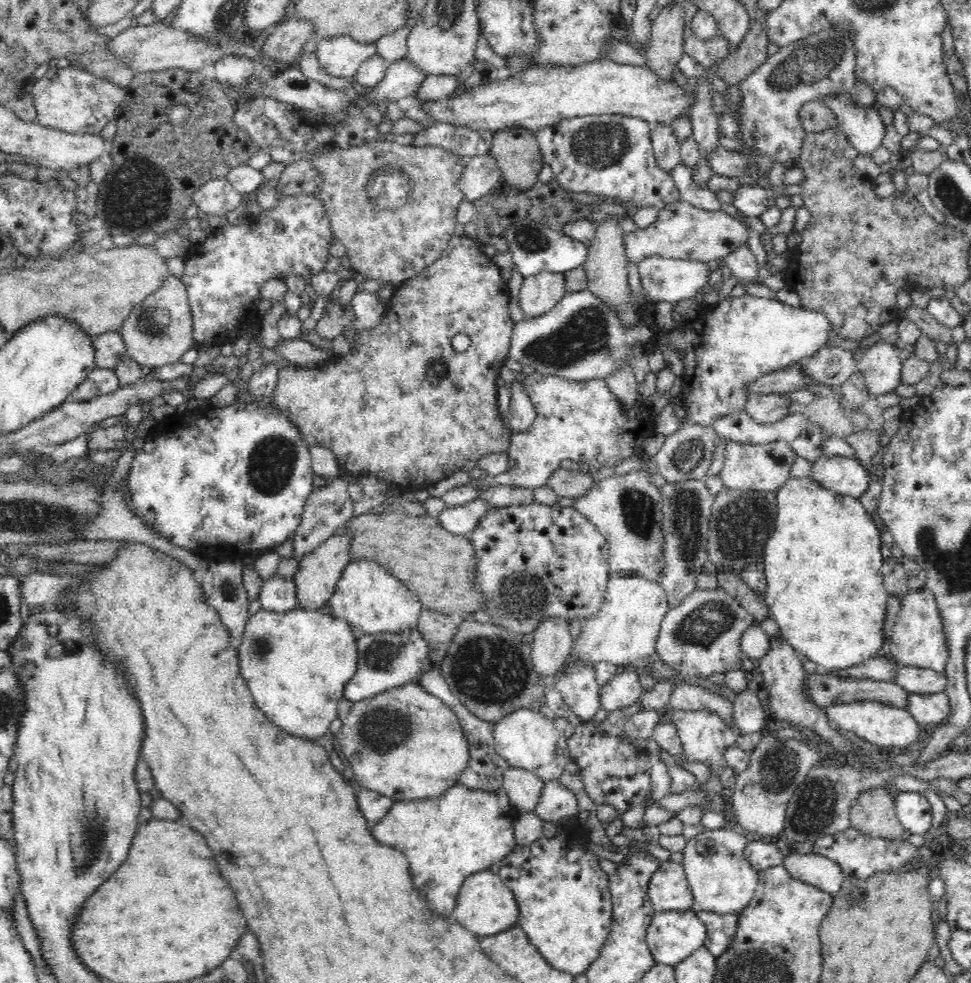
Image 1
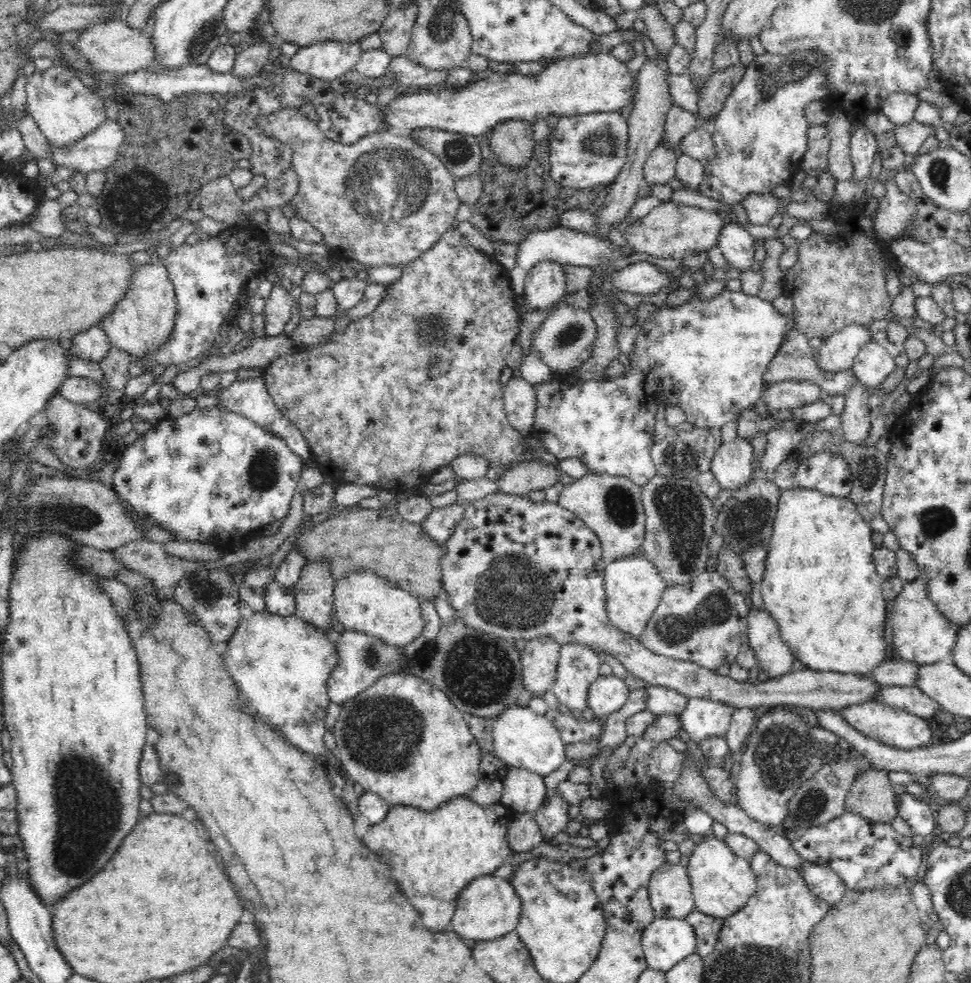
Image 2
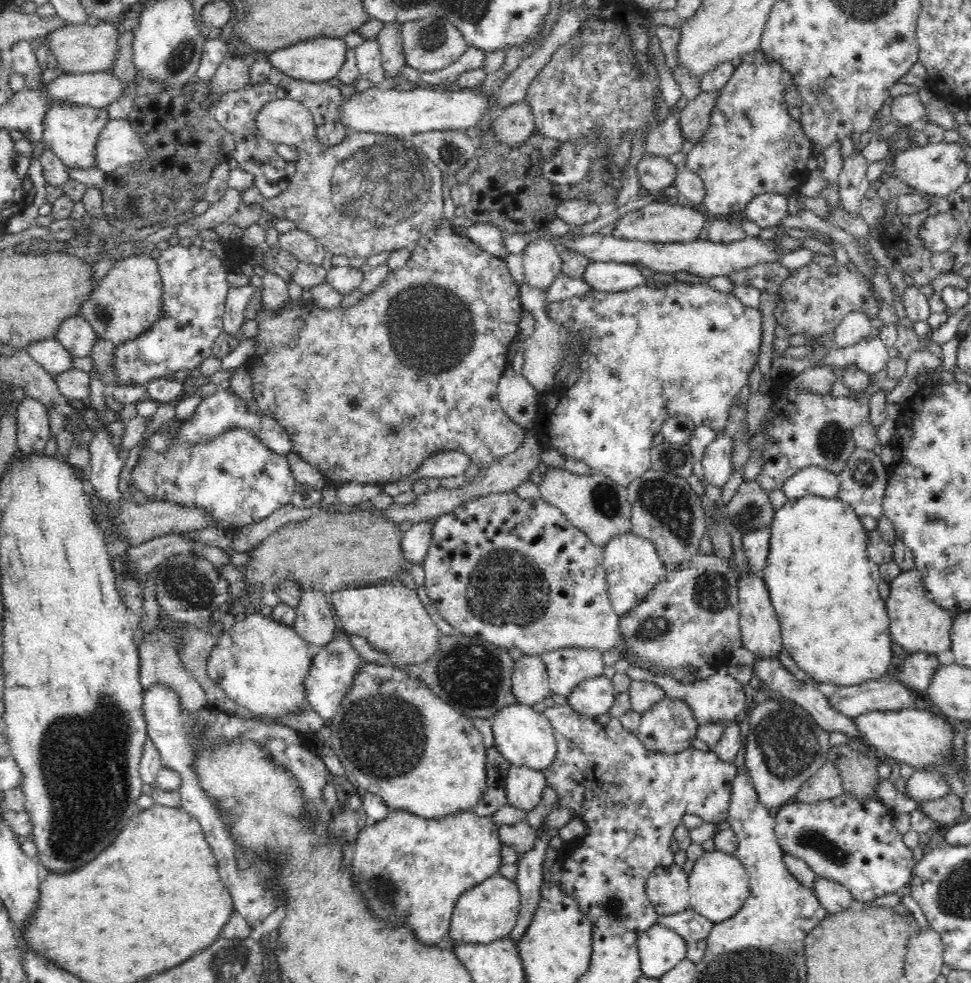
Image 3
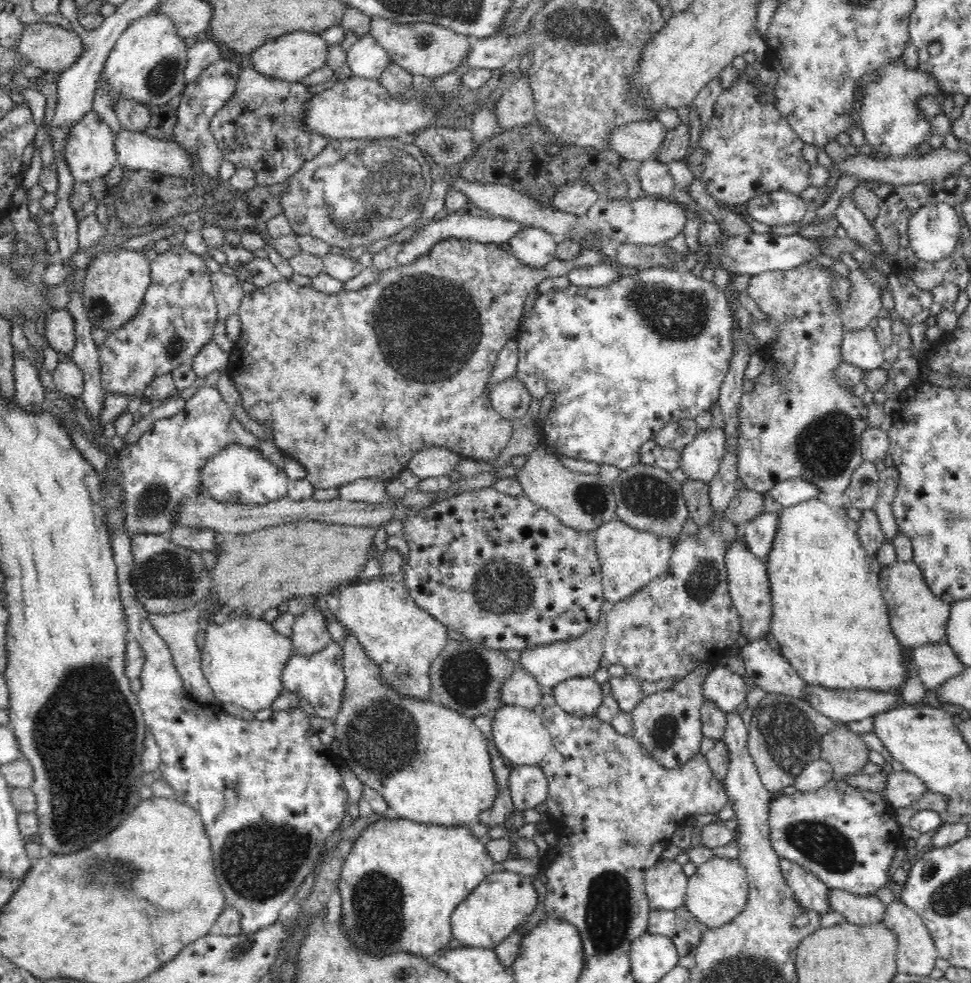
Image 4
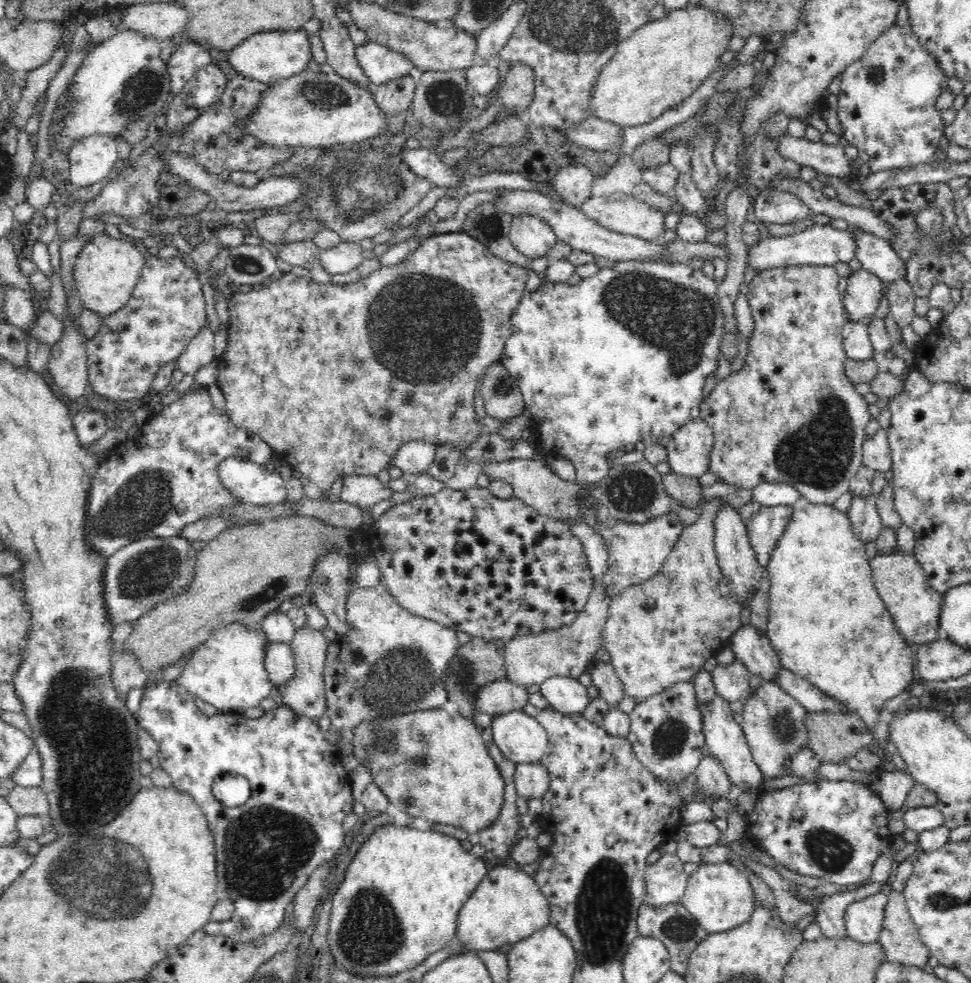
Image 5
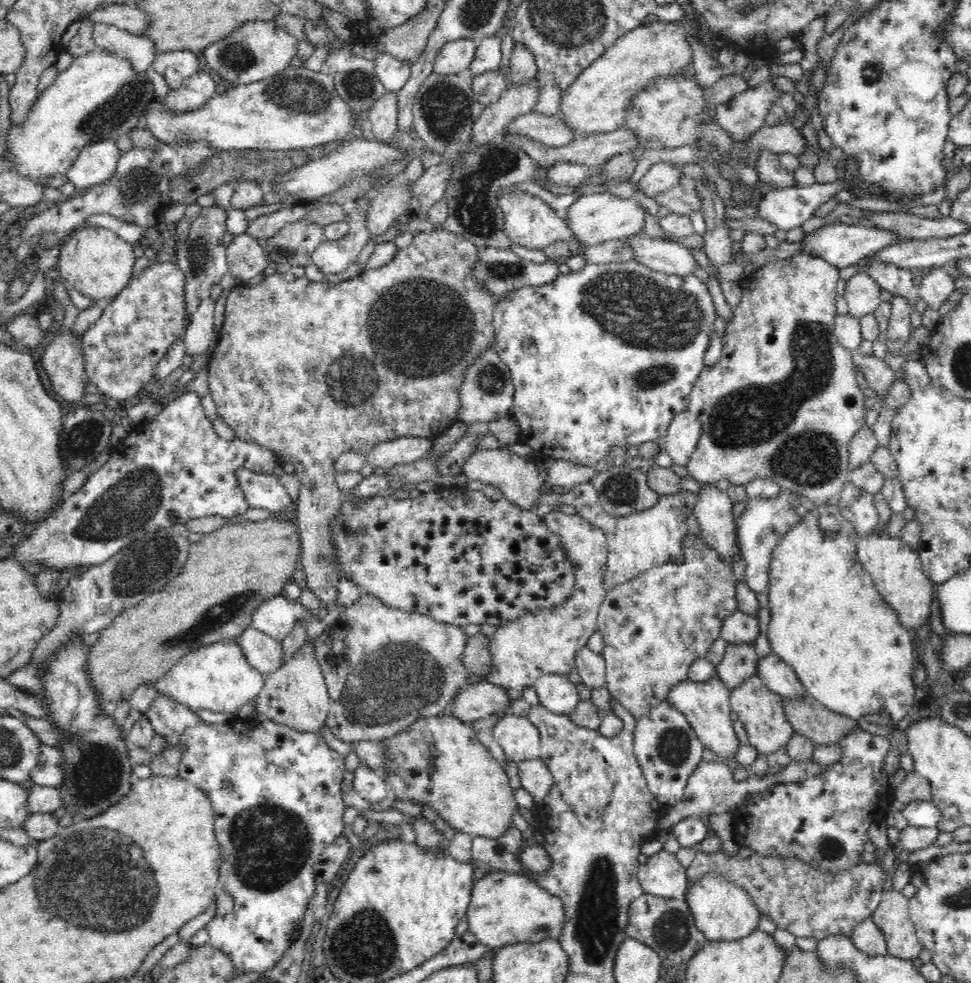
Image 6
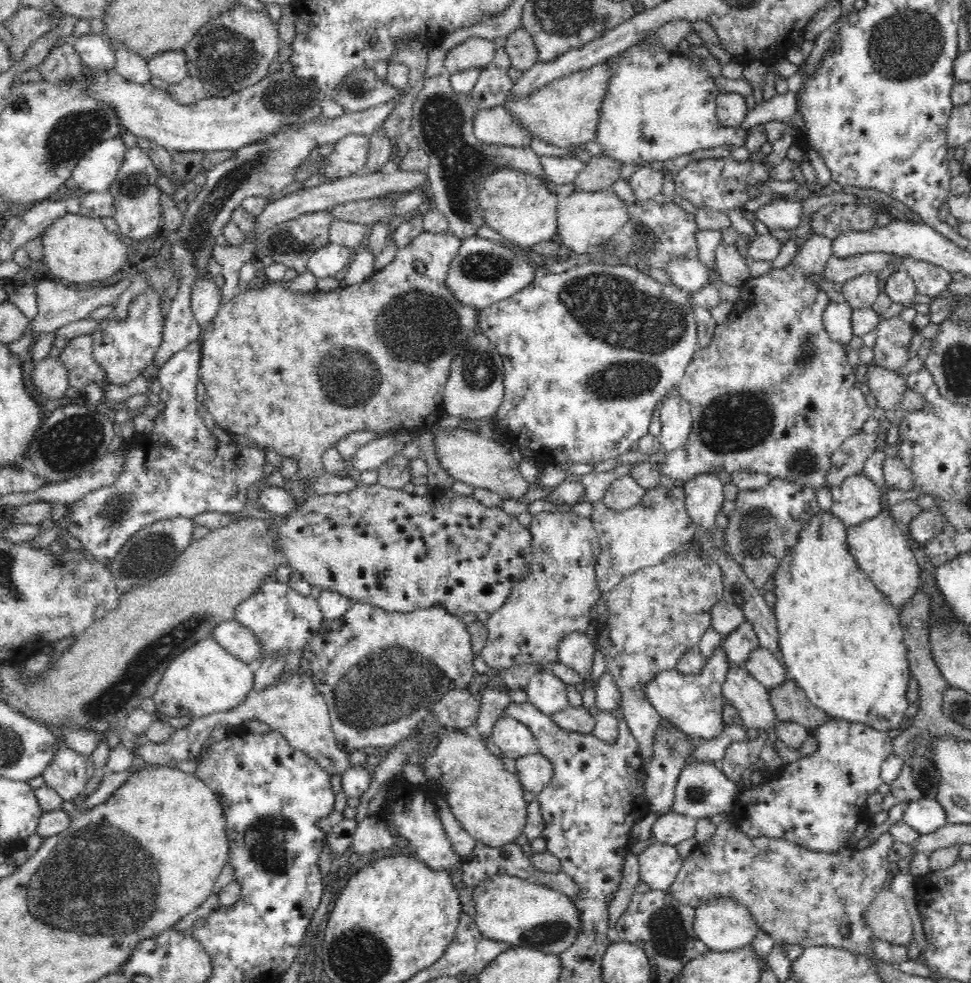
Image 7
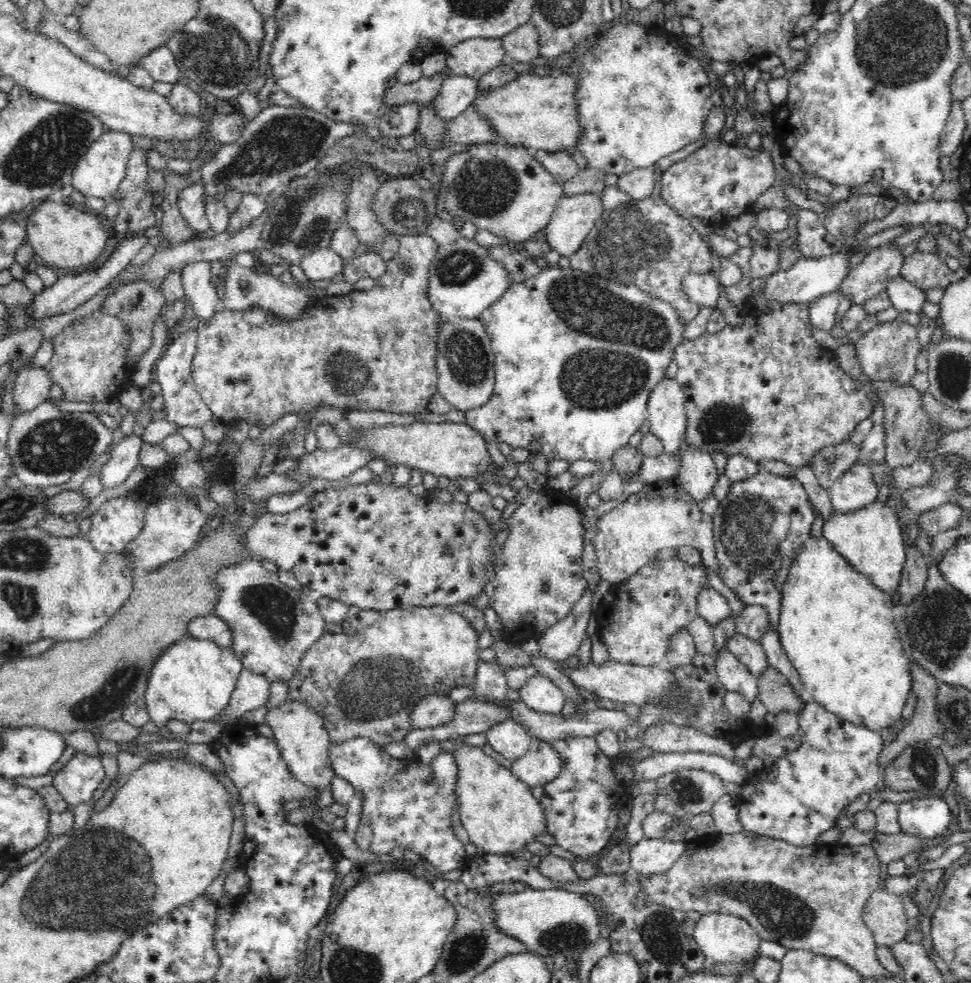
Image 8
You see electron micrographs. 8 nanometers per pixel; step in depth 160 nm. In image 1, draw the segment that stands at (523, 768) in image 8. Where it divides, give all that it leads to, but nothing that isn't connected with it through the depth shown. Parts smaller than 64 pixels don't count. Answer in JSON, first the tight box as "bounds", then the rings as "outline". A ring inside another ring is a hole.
{"bounds":[501,766,545,814],"outline":[[[511,766],[505,772],[501,788],[518,814],[529,813],[535,810],[545,783],[534,772]]]}

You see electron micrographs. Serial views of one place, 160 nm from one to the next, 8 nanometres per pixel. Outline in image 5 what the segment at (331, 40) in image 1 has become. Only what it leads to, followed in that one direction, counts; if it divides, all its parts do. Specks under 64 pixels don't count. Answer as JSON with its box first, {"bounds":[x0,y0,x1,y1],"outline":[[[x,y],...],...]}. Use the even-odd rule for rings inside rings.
{"bounds":[226,29,311,85],"outline":[[[302,29],[250,34],[246,40],[229,50],[226,56],[234,75],[250,77],[267,85],[270,82],[278,82],[280,79],[290,78],[290,76],[302,72],[307,68],[306,64],[310,62],[311,58],[308,32]]]}

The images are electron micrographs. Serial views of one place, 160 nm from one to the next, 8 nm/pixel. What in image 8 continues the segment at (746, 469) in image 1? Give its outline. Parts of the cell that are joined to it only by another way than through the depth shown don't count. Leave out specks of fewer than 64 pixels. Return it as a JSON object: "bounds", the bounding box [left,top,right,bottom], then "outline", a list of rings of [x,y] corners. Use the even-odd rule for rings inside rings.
{"bounds":[646,374,687,455],"outline":[[[666,374],[658,380],[646,404],[649,432],[655,434],[668,455],[676,455],[683,436],[687,433],[687,416],[680,383]]]}

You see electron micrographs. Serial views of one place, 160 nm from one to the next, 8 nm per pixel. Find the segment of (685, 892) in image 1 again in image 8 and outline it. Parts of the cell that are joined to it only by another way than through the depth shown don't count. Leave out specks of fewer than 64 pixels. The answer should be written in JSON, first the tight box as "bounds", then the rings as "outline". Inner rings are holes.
{"bounds":[629,838,686,876],"outline":[[[642,838],[629,846],[631,869],[642,876],[671,870],[685,851],[686,843],[663,838]]]}

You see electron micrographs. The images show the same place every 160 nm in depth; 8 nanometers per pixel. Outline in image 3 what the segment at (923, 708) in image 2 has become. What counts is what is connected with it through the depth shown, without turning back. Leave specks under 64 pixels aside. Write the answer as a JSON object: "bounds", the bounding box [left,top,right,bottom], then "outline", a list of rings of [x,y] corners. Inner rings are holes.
{"bounds":[826,680,914,720],"outline":[[[893,680],[868,681],[859,685],[837,686],[836,690],[826,697],[834,710],[854,720],[862,713],[880,709],[900,710],[900,708],[914,707],[914,695],[901,682]]]}

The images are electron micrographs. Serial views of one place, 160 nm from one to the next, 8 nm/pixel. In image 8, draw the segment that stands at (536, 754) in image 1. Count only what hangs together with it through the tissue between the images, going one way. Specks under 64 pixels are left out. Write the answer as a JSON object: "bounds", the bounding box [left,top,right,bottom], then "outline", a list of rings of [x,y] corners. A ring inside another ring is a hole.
{"bounds":[484,720,532,763],"outline":[[[512,720],[496,724],[484,734],[492,749],[512,763],[524,756],[532,739],[524,728]]]}

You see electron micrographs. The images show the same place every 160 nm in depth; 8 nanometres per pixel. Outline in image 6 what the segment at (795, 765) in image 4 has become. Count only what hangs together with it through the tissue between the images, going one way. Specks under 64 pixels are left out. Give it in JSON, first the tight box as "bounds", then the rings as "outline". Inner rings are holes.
{"bounds":[730,674,794,754],"outline":[[[757,674],[744,678],[736,688],[730,689],[730,706],[736,712],[738,721],[742,722],[750,744],[758,750],[760,754],[772,754],[787,746],[794,734],[793,727],[789,724],[784,715],[782,707],[783,697],[772,692]]]}

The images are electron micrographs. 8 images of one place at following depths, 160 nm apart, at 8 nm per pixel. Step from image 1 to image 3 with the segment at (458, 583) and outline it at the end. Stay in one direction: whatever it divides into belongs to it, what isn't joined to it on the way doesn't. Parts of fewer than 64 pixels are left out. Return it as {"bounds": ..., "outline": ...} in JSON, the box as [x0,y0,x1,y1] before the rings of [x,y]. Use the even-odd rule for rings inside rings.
{"bounds":[240,509,410,597],"outline":[[[320,509],[306,519],[282,524],[272,534],[266,536],[248,552],[249,559],[240,566],[242,581],[246,585],[248,597],[272,592],[277,594],[283,580],[294,580],[302,591],[322,592],[330,596],[339,589],[376,584],[382,578],[396,578],[404,568],[410,566],[410,560],[402,556],[402,532],[394,521],[384,515],[372,515],[370,511],[330,513]]]}

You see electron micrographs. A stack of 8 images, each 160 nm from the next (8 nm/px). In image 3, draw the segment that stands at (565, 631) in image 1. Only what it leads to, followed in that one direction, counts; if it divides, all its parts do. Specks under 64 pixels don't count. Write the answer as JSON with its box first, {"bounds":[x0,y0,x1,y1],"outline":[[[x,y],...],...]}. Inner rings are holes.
{"bounds":[510,655,551,707],"outline":[[[524,655],[515,664],[510,688],[516,702],[532,707],[551,694],[546,666],[538,655]]]}

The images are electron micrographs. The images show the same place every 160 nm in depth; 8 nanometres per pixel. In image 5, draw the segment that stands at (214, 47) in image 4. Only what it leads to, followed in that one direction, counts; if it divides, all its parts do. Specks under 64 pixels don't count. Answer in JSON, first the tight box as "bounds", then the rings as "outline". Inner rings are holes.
{"bounds":[166,42,210,95],"outline":[[[188,42],[178,44],[166,62],[172,95],[178,94],[200,68],[210,63],[210,54],[206,46]]]}

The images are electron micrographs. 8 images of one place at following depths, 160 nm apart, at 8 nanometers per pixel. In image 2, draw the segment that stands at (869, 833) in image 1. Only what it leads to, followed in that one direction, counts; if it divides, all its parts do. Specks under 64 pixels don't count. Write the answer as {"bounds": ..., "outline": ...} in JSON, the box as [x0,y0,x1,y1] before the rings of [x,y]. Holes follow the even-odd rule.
{"bounds":[845,769,899,822],"outline":[[[886,769],[856,770],[845,800],[845,808],[871,822],[891,822],[899,810],[894,803],[896,792]]]}

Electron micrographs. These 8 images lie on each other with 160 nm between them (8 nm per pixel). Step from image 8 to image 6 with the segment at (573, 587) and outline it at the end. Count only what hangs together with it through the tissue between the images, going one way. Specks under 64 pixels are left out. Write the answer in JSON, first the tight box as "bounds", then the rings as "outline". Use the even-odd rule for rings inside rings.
{"bounds":[485,511,607,690],"outline":[[[550,511],[542,516],[548,531],[558,535],[560,545],[564,553],[568,555],[572,569],[574,569],[574,589],[570,597],[558,607],[539,608],[538,611],[528,612],[508,623],[496,627],[492,636],[489,636],[491,655],[490,672],[486,674],[485,680],[492,684],[506,688],[521,690],[524,686],[534,686],[534,682],[544,674],[567,675],[575,670],[575,657],[577,653],[587,646],[588,638],[598,629],[597,619],[599,608],[607,596],[607,590],[603,588],[602,578],[607,567],[607,538],[605,532],[594,526],[579,514],[565,514],[561,511]]]}

